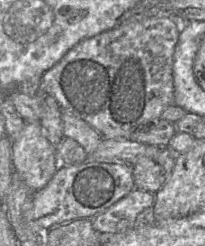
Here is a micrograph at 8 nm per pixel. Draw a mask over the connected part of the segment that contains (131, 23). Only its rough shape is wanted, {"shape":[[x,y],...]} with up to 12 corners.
{"shape":[[129,19],[72,47],[40,89],[103,138],[174,105],[179,34]]}

